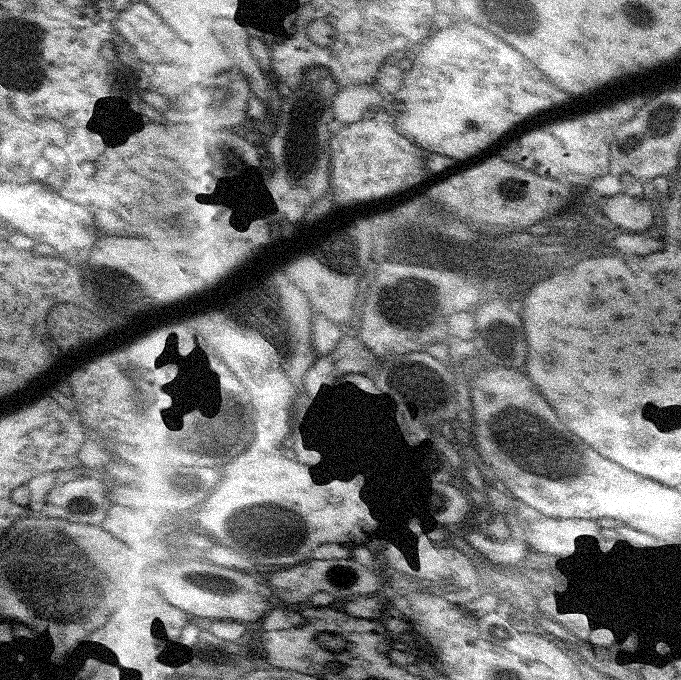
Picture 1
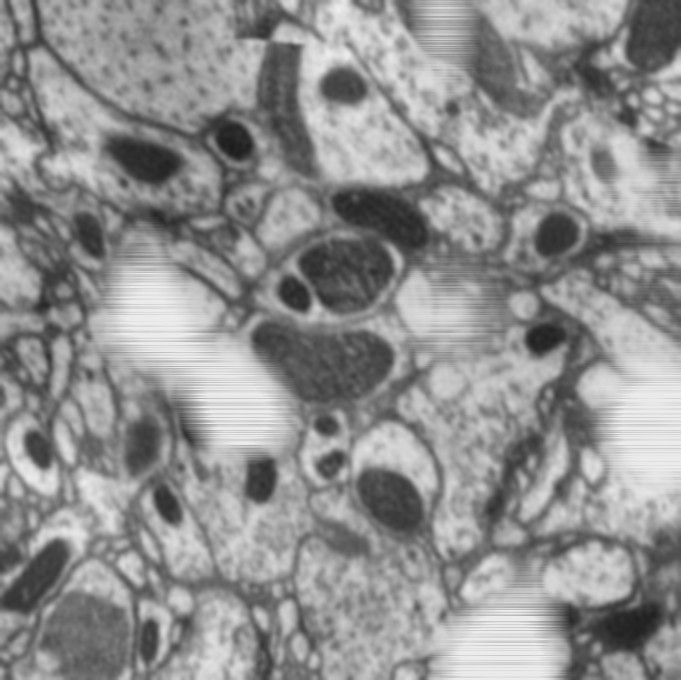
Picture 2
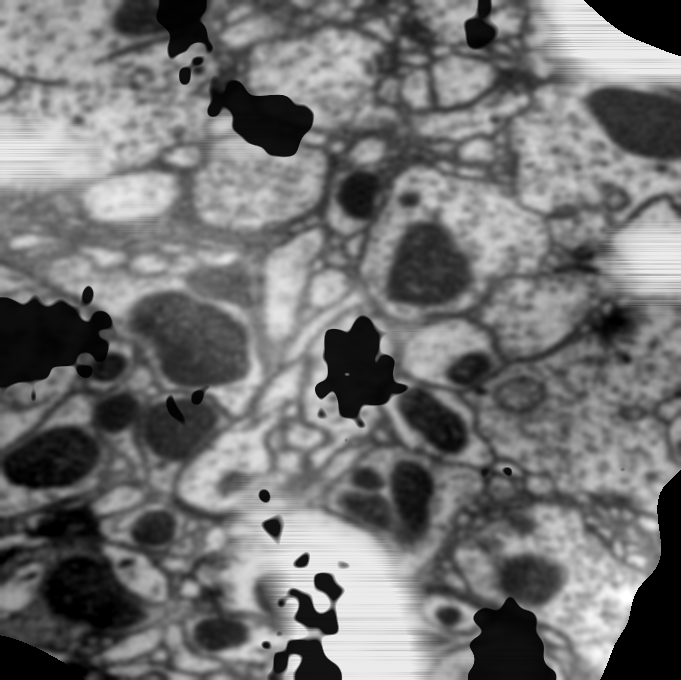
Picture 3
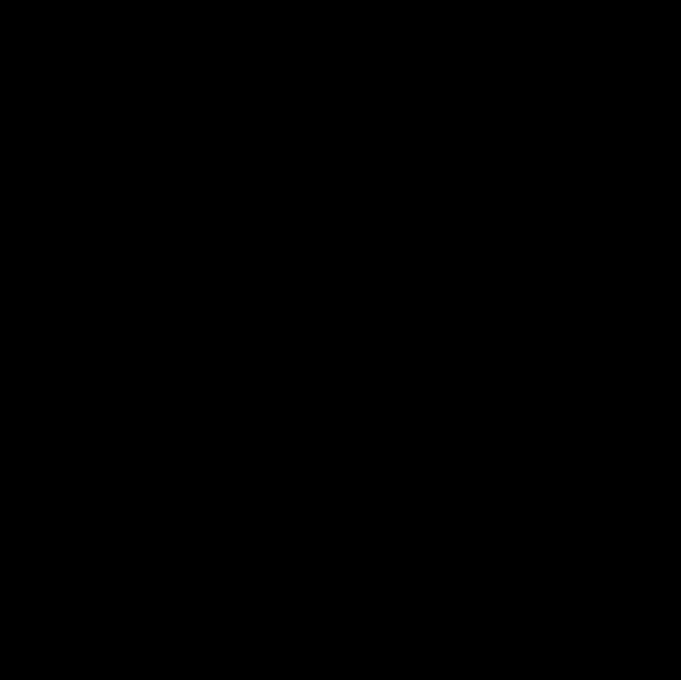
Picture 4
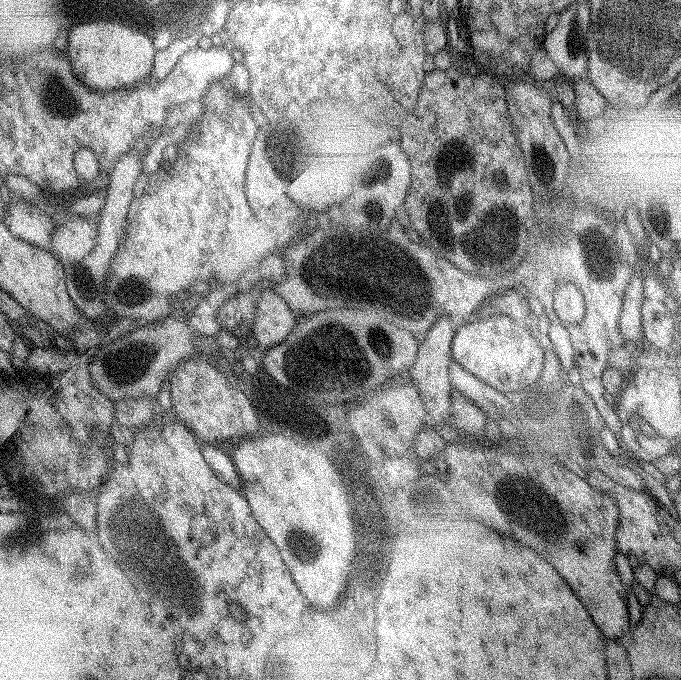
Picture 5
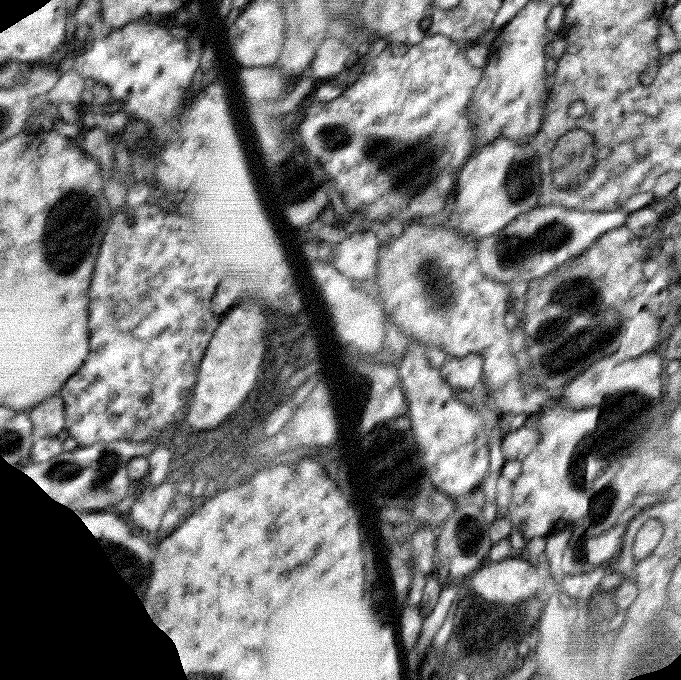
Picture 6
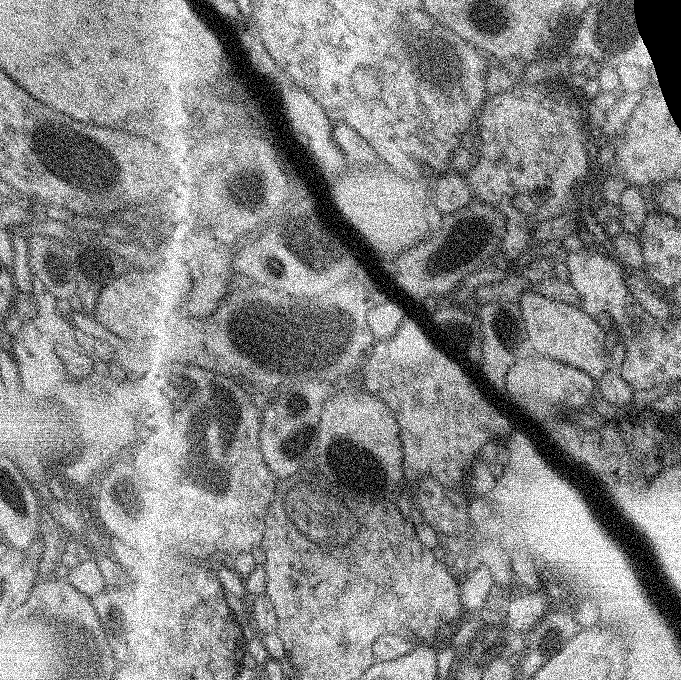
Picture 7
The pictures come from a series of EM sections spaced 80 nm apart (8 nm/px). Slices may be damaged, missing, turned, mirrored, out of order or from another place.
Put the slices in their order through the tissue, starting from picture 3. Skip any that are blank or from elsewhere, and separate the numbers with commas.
3, 6, 1, 7, 5, 2

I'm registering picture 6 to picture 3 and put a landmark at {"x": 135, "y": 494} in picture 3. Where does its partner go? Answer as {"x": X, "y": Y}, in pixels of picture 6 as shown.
{"x": 430, "y": 537}

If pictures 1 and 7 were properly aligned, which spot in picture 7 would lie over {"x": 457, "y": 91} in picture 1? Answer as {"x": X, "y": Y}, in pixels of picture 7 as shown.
{"x": 419, "y": 101}

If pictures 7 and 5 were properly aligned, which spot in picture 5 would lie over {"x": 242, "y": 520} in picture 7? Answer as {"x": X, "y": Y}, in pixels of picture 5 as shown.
{"x": 437, "y": 106}

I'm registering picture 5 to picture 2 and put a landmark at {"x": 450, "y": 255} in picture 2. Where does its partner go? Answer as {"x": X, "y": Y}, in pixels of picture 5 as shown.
{"x": 228, "y": 363}

